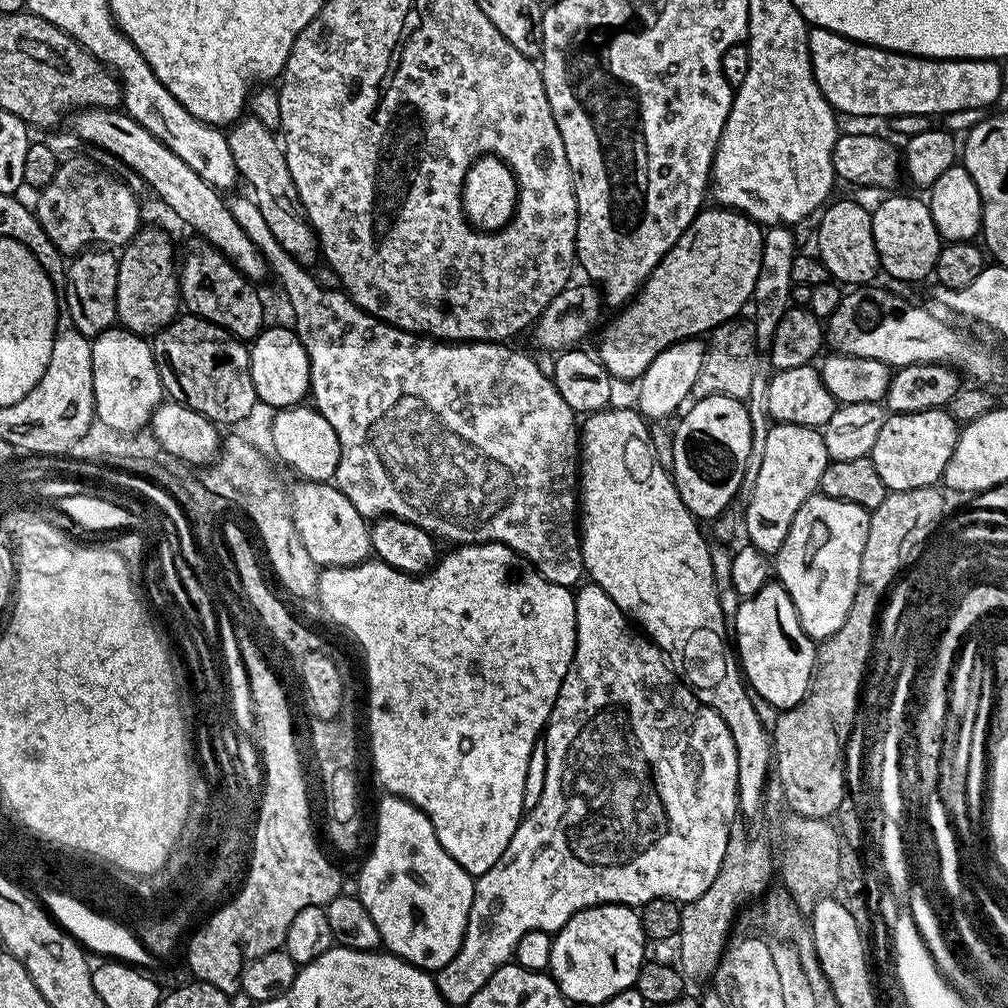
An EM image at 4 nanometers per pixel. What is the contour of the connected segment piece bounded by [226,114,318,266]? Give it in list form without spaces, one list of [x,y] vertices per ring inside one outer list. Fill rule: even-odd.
[[[248,114],[231,125],[226,132],[230,155],[234,158],[236,175],[241,181],[248,183],[247,191],[255,200],[258,210],[262,210],[262,218],[266,218],[266,226],[270,226],[270,234],[301,265],[312,266],[318,260],[318,241],[316,231],[304,213],[304,207],[298,194],[298,186],[294,186],[294,178],[290,174],[290,166],[284,157],[284,145],[273,129],[262,126],[262,122],[254,115]]]

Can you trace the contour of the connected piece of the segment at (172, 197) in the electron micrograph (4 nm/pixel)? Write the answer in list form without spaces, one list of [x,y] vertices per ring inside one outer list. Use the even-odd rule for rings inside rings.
[[[90,108],[71,117],[72,128],[80,140],[117,156],[132,172],[137,172],[152,187],[152,192],[181,220],[193,228],[195,235],[201,240],[209,240],[212,247],[225,256],[239,272],[248,280],[260,282],[263,276],[269,275],[268,266],[264,263],[264,255],[250,242],[250,238],[234,222],[228,209],[228,201],[217,189],[211,188],[174,150],[162,146],[150,130],[138,126],[134,118],[130,118],[123,110],[110,108]],[[221,196],[221,197],[220,197]]]

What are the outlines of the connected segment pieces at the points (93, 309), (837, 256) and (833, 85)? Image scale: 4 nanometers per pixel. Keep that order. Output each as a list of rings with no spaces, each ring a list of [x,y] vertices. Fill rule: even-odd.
[[[96,246],[71,257],[66,268],[66,287],[62,292],[62,300],[74,326],[78,326],[84,336],[95,338],[117,323],[117,290],[118,256],[115,251]]]
[[[835,200],[819,213],[820,225],[814,233],[814,248],[817,248],[818,259],[826,266],[829,277],[841,285],[871,285],[875,281],[872,279],[876,272],[881,271],[878,250],[874,246],[872,213],[856,200]]]
[[[813,27],[808,33],[809,62],[822,94],[837,113],[848,116],[926,115],[943,117],[946,112],[991,109],[1004,88],[1004,76],[996,60],[930,60],[875,48],[837,32]]]

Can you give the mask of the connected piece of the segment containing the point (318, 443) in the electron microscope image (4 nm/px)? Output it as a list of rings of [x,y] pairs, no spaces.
[[[297,406],[282,408],[272,420],[272,448],[288,468],[293,468],[297,477],[305,480],[331,481],[340,465],[338,434],[330,422],[315,407]]]

